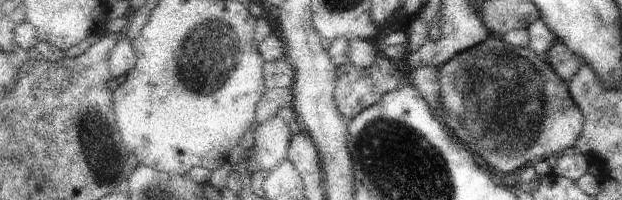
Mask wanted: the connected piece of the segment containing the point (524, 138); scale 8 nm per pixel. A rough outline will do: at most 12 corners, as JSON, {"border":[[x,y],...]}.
{"border":[[489,38],[436,115],[499,172],[587,129],[544,55]]}

